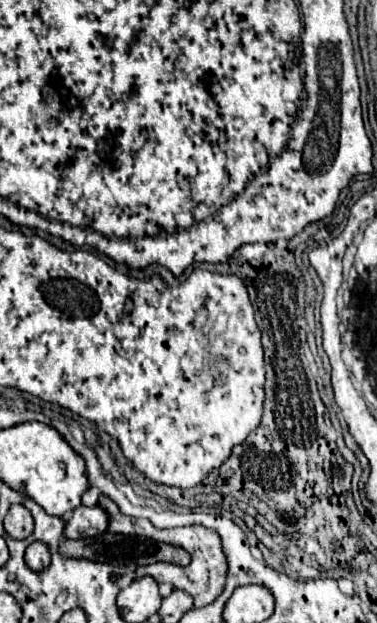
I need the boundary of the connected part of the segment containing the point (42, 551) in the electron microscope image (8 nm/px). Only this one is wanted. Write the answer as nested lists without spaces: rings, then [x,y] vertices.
[[[39,541],[31,543],[31,545],[27,547],[27,551],[25,551],[25,563],[27,563],[27,567],[33,569],[33,571],[43,571],[43,569],[47,569],[49,563],[51,563],[51,555],[49,555],[49,551],[47,551],[47,545],[45,545],[45,543],[39,543]]]

